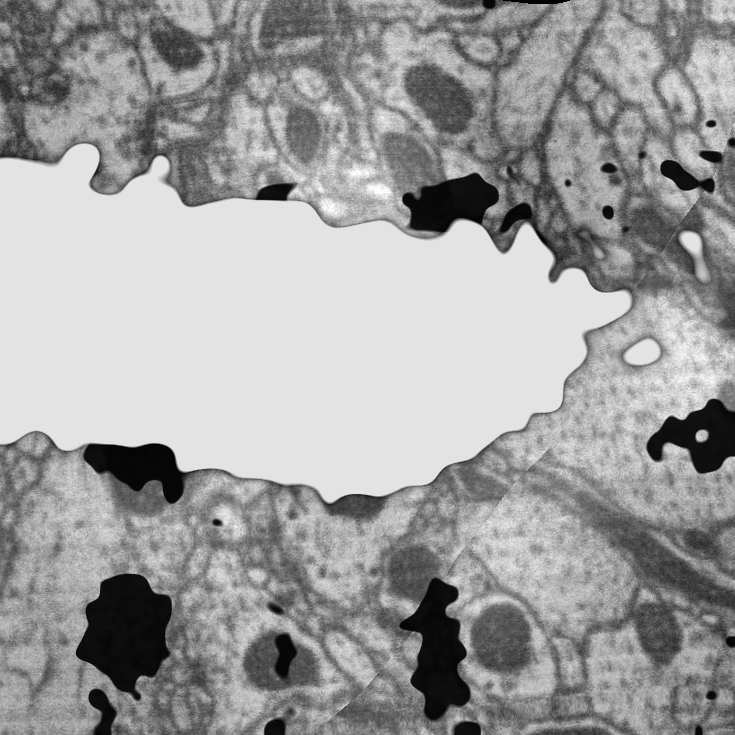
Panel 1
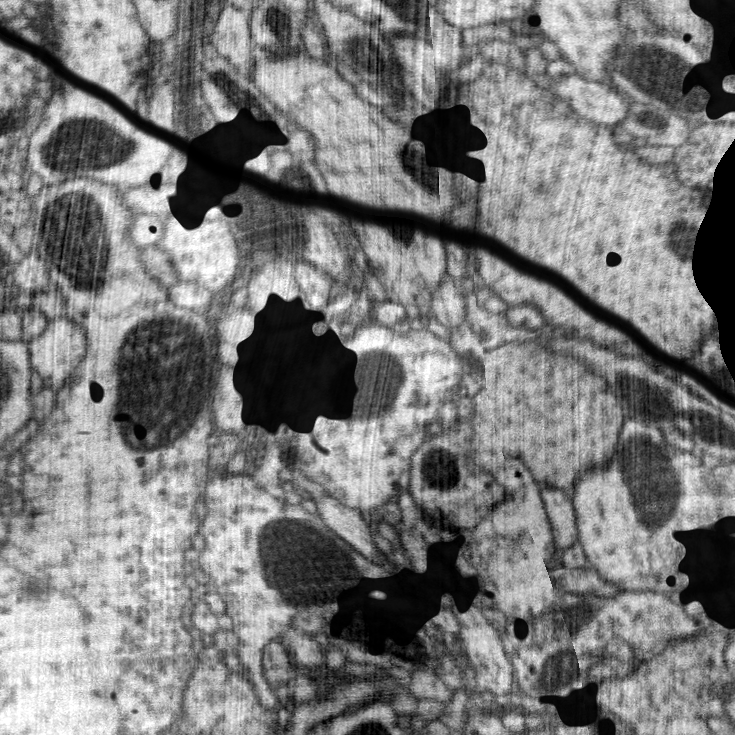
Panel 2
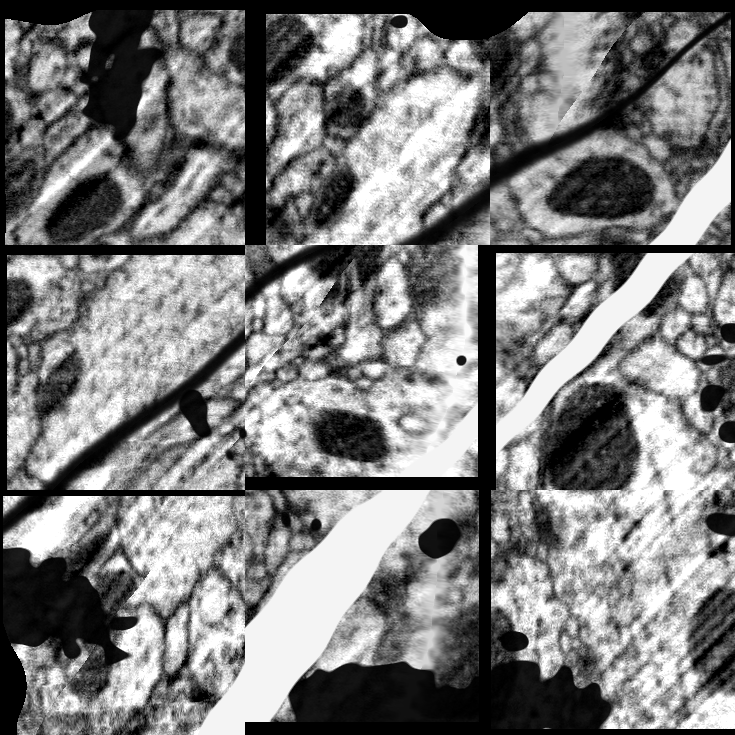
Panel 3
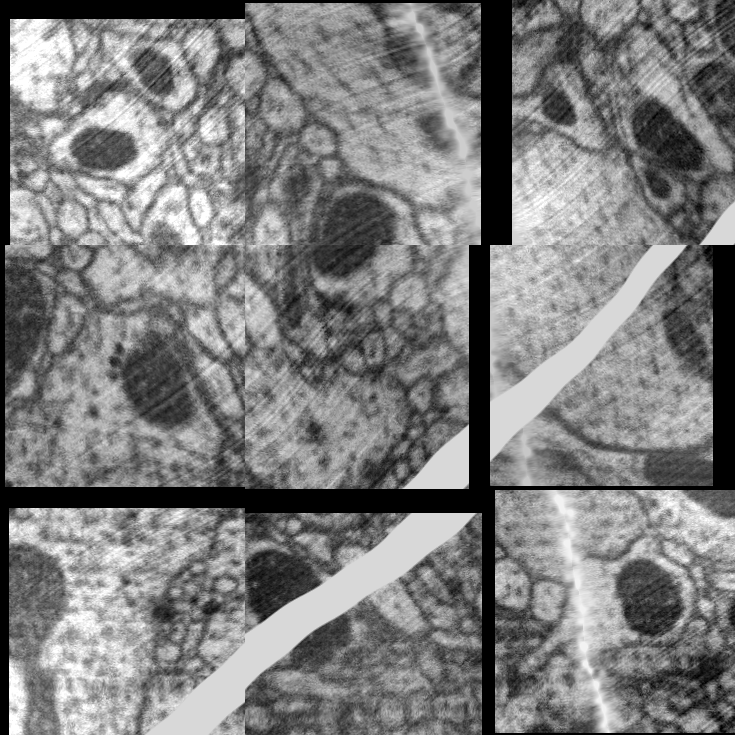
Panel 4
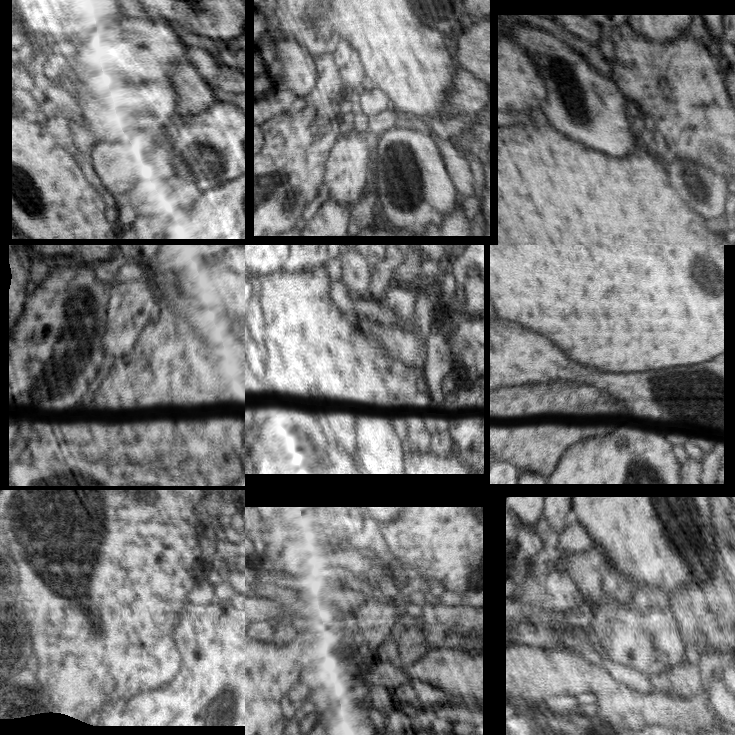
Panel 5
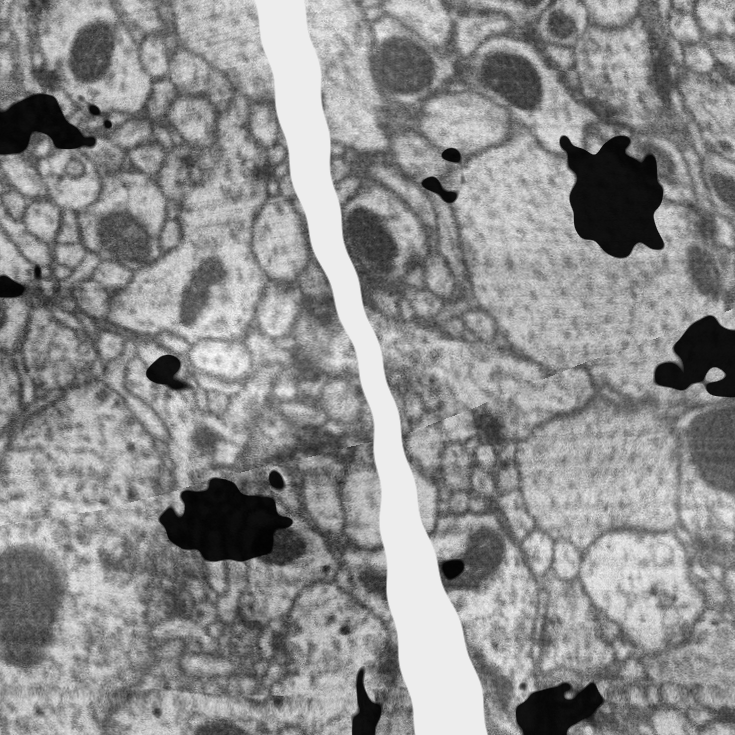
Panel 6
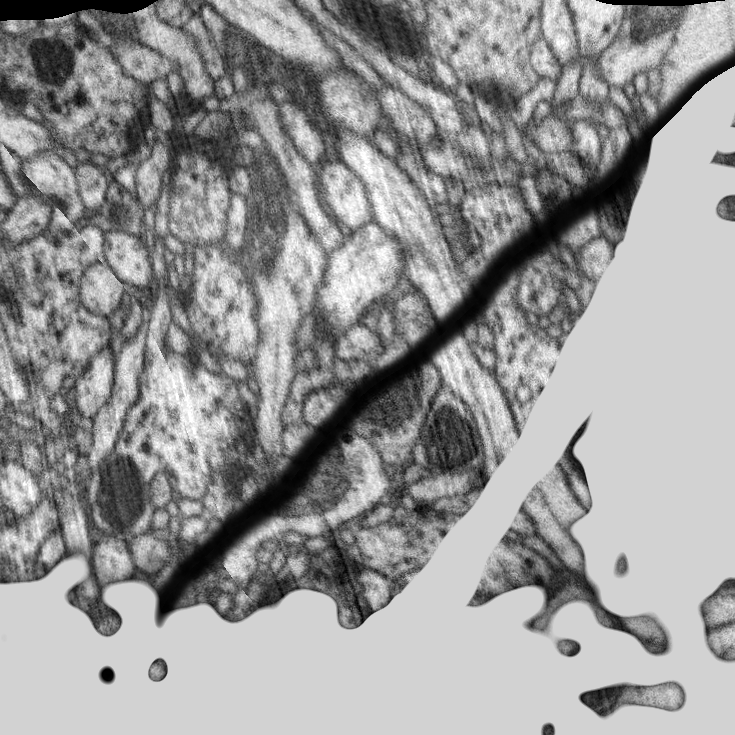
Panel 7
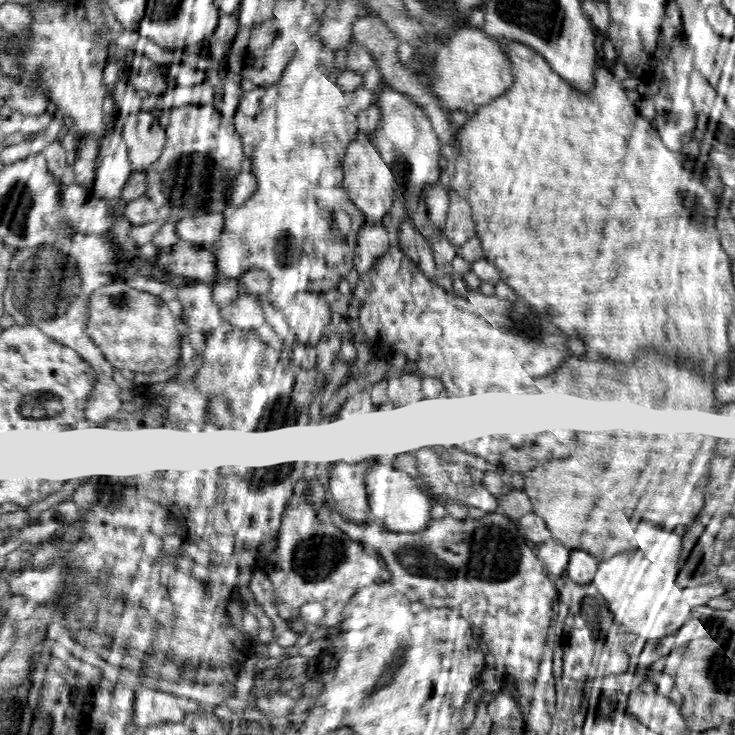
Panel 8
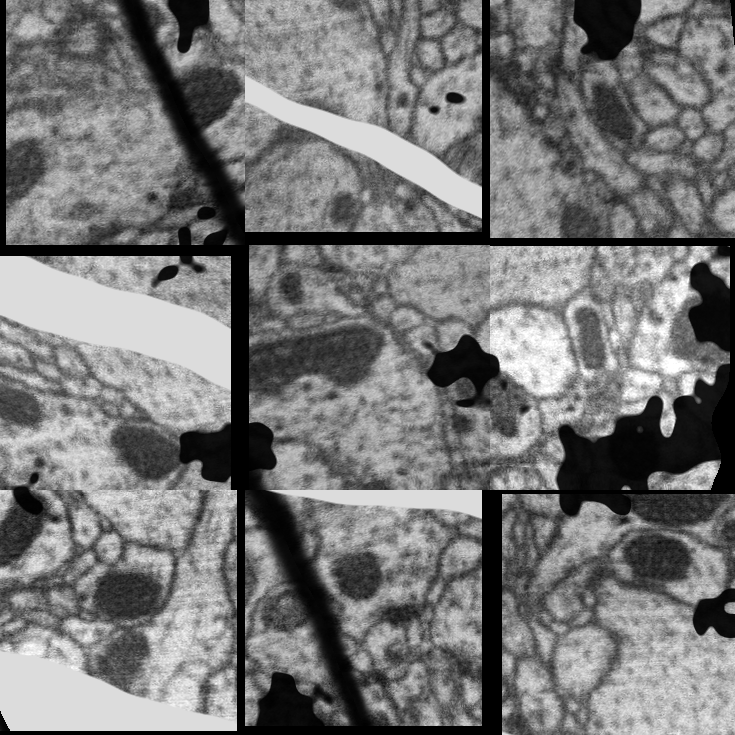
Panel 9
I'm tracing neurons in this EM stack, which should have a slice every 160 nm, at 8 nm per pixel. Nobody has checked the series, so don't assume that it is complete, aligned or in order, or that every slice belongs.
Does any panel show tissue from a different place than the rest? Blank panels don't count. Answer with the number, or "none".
7

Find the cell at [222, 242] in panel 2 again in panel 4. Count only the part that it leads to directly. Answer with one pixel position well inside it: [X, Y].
[168, 229]

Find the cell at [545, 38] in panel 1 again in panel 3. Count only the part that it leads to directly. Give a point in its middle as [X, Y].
[213, 112]

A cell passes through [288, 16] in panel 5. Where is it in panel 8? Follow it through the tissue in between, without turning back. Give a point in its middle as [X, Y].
[252, 9]

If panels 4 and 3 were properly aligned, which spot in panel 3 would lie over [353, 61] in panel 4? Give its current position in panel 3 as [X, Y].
[409, 142]

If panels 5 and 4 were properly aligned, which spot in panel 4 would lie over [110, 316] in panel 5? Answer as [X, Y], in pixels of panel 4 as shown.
[49, 316]

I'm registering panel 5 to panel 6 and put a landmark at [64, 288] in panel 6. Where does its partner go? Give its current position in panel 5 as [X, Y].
[139, 230]

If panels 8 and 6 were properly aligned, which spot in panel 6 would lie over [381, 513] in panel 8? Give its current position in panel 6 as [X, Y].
[342, 508]

